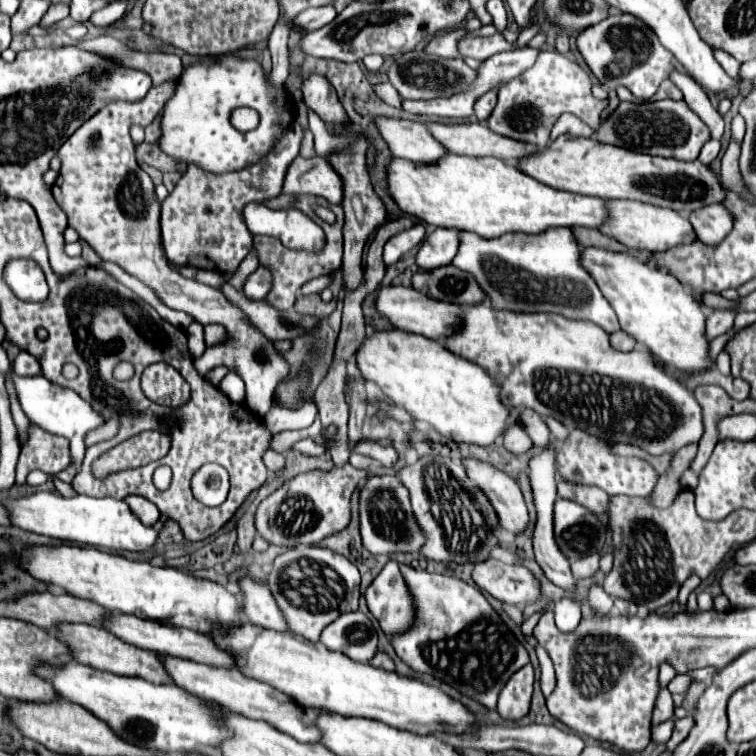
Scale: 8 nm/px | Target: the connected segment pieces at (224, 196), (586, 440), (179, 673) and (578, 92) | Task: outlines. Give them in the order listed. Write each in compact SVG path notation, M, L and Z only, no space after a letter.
M294 124L274 150L244 170L230 174L210 174L196 166L188 166L186 174L178 180L176 188L161 204L160 229L164 250L174 266L192 266L232 274L252 250L252 234L244 224L242 210L250 202L266 202L282 192L282 182L290 162L298 156L302 130Z
M572 430L562 442L556 454L556 472L566 482L578 486L598 486L610 496L650 496L660 478L660 474L646 460L634 456L616 456L610 442L600 442L600 438L584 434L584 430Z
M156 654L156 656L160 658L160 662L164 662L164 668L168 670L168 676L172 678L172 682L176 686L180 686L182 690L188 690L190 694L196 694L198 698L210 700L210 702L224 706L236 714L242 714L246 718L264 720L264 722L272 724L274 728L278 728L280 732L284 732L284 734L288 734L300 742L318 742L320 740L320 732L312 724L310 714L306 714L296 702L292 702L292 698L278 692L270 684L246 678L238 670L222 670L216 666L192 662L186 658L168 658L162 654Z
M542 50L542 54L538 56L536 64L530 70L526 70L524 74L510 80L498 90L498 104L488 124L496 134L502 134L520 142L528 142L540 148L548 144L552 124L564 112L578 116L592 130L598 130L600 118L608 106L608 100L598 100L594 96L590 98L588 94L590 88L592 88L592 80L584 68L580 68L576 62L572 62L560 52Z

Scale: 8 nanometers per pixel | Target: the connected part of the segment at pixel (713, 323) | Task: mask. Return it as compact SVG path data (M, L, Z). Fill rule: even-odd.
M714 310L708 318L706 318L706 338L712 340L720 334L726 334L730 330L734 322L734 314L728 310Z

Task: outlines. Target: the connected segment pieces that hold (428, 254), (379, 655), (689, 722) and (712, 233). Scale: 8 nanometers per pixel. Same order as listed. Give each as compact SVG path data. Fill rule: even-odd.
M436 228L422 244L416 254L416 264L422 270L434 270L452 262L458 250L458 230Z
M376 652L374 658L368 664L376 666L376 668L382 668L382 670L394 670L394 662L384 652Z
M688 714L684 718L674 718L674 732L672 732L672 738L666 742L666 750L672 752L688 736L688 732L692 730L692 726L694 726L692 714Z
M722 204L704 206L704 210L694 210L688 218L696 230L696 238L710 246L718 244L728 234L728 230L732 230L732 216Z

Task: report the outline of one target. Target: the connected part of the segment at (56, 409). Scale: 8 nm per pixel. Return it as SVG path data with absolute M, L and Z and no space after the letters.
M12 374L12 380L16 384L16 392L18 392L18 400L22 404L22 410L24 414L28 416L28 420L32 424L38 424L42 426L44 430L52 432L52 434L58 434L58 436L64 436L68 442L70 442L70 452L72 452L72 462L76 462L78 466L82 464L82 458L84 458L84 452L86 452L86 444L84 444L84 438L90 430L102 426L106 420L96 414L92 410L92 406L80 398L74 390L70 388L64 388L64 386L58 386L58 384L52 384L48 382L44 376L32 376L32 378L20 378L16 374Z

